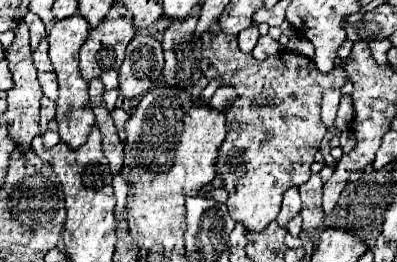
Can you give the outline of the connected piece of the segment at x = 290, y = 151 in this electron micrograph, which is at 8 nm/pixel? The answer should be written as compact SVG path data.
M210 29L202 37L202 73L208 79L220 77L224 85L232 85L240 97L232 103L230 109L226 109L226 121L228 121L228 135L226 141L220 147L220 157L218 157L218 175L226 181L224 189L228 191L228 201L226 207L232 215L234 221L242 223L246 231L264 231L264 227L276 219L280 205L282 205L282 195L290 187L300 187L310 179L310 165L314 163L314 155L320 149L320 141L324 139L326 127L320 119L320 103L322 103L322 93L326 89L336 89L342 87L350 77L345 69L345 62L335 66L327 74L320 73L318 67L314 65L312 59L290 53L290 51L280 51L264 61L254 59L250 53L244 55L238 49L238 37L236 35L226 35L220 29Z

